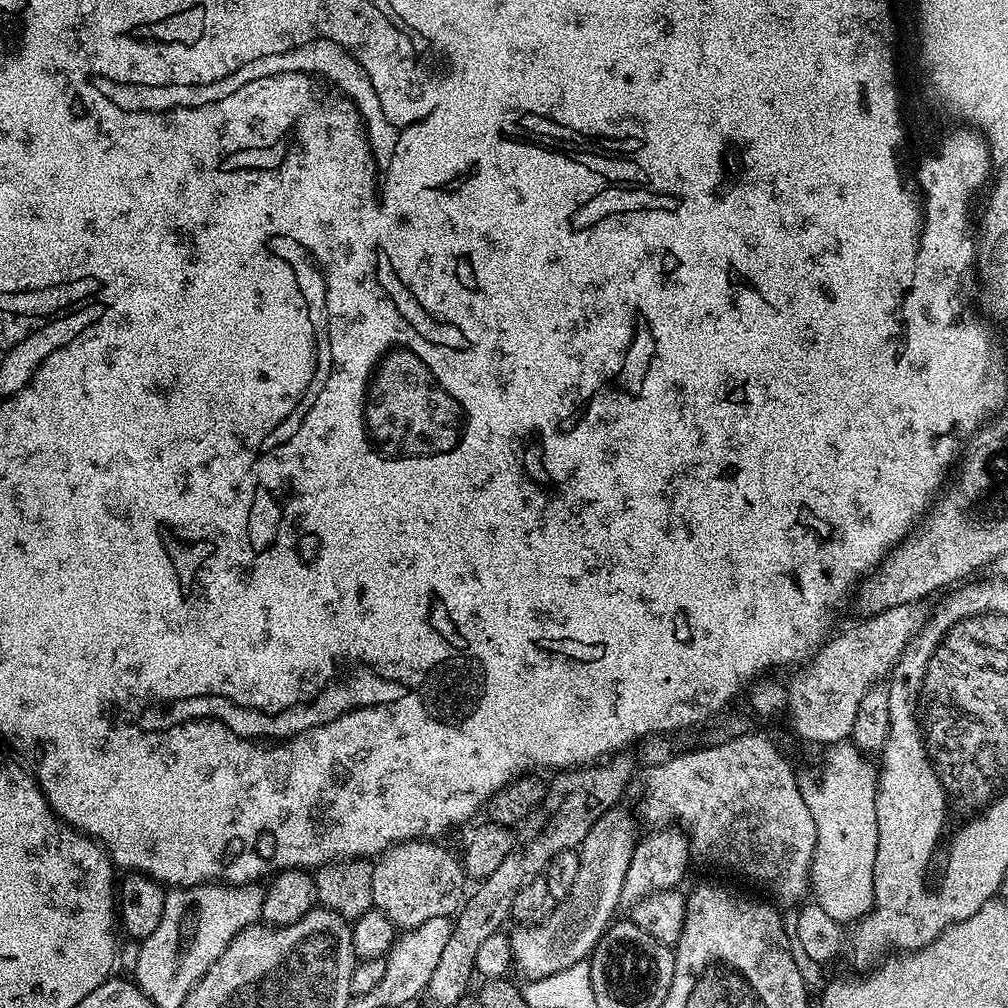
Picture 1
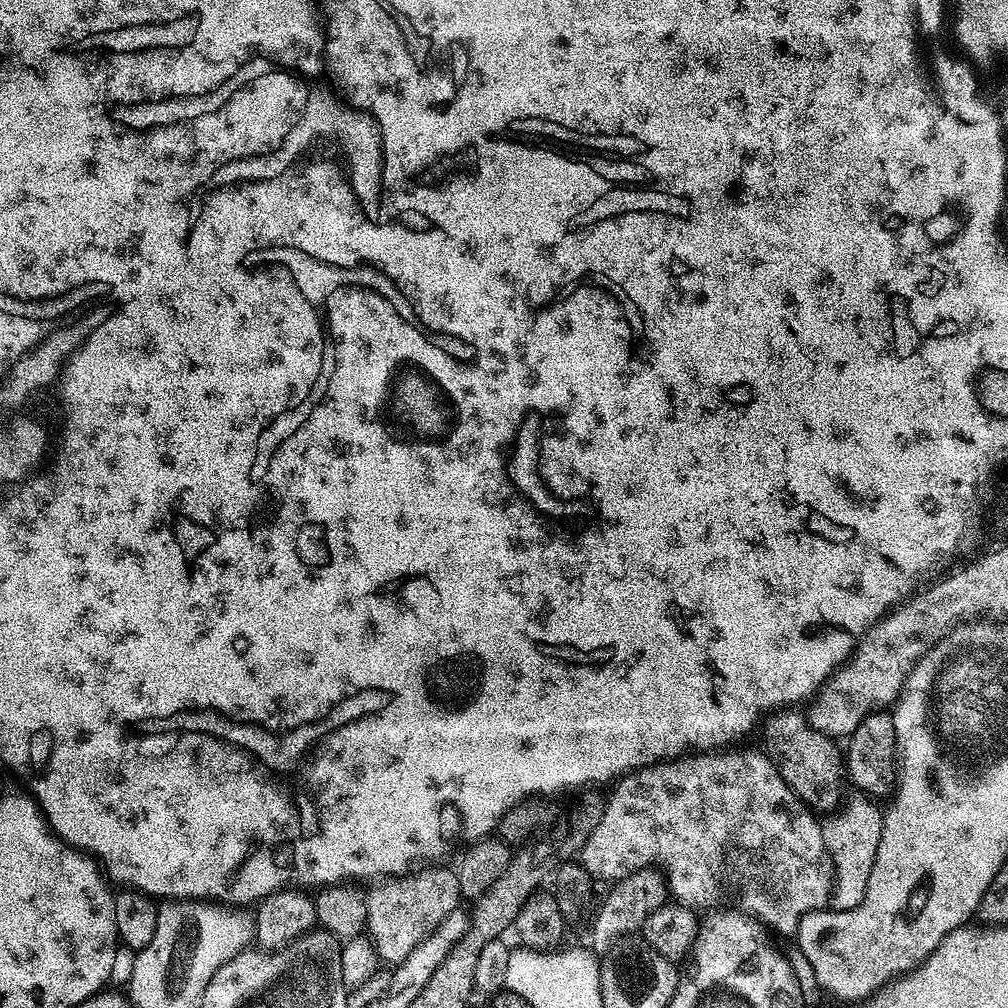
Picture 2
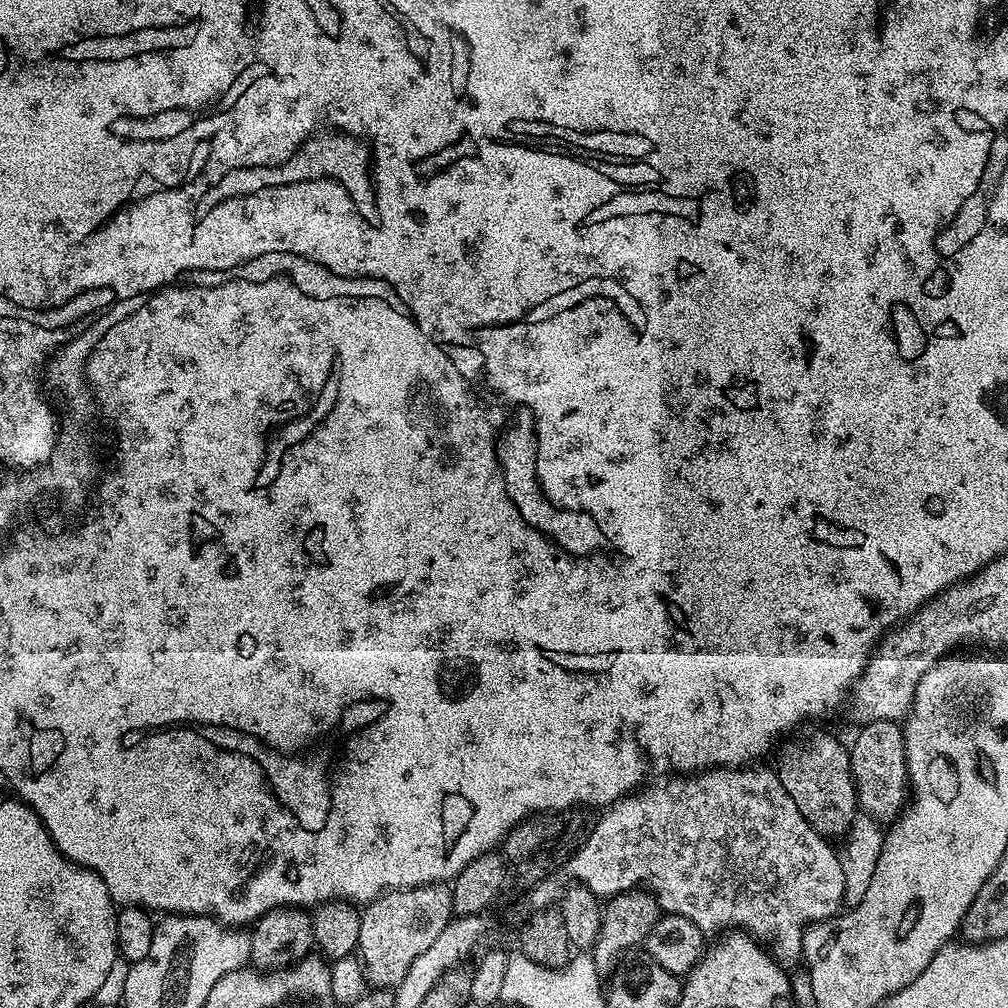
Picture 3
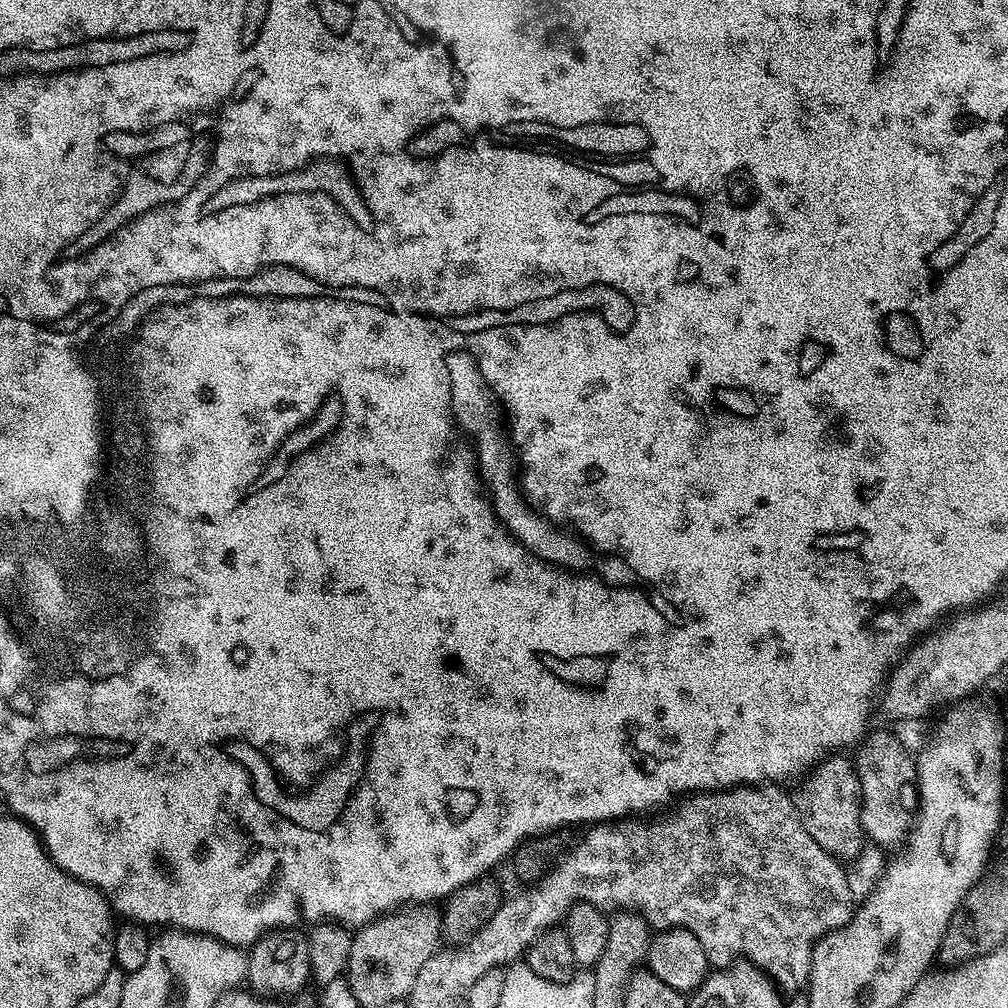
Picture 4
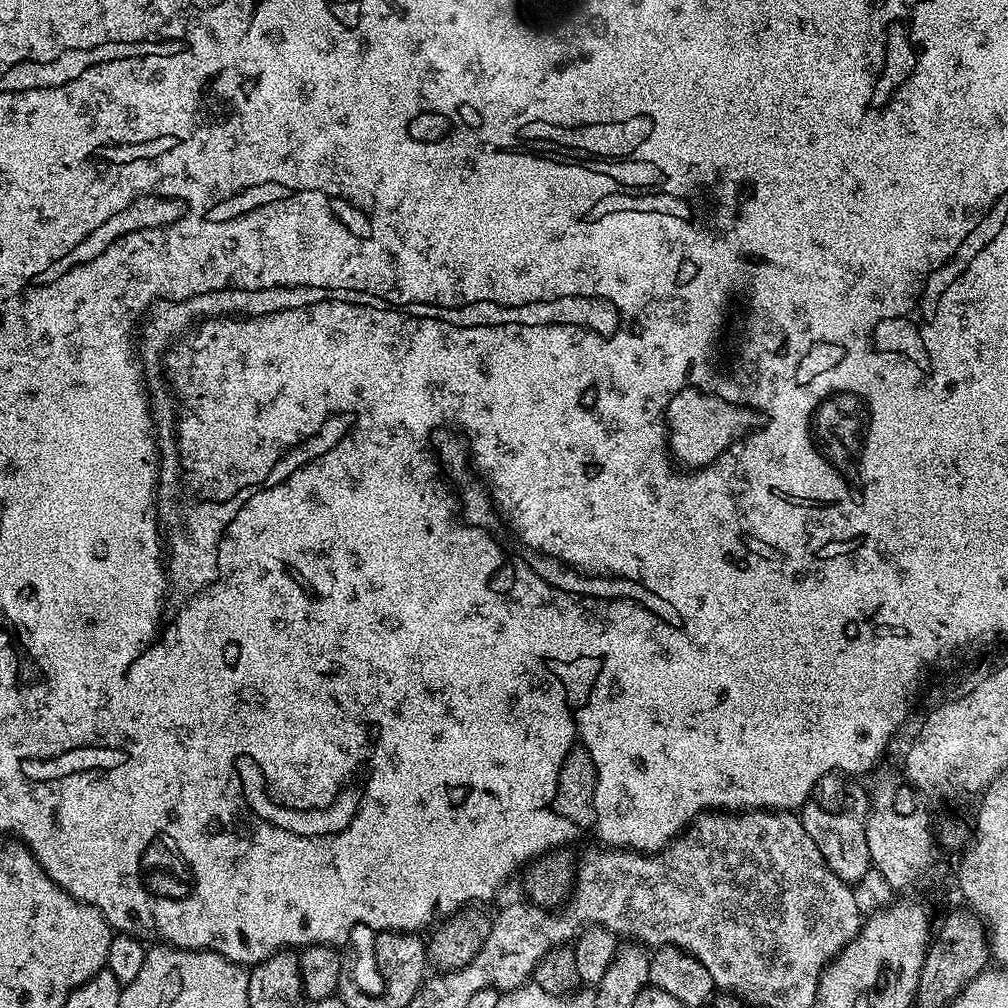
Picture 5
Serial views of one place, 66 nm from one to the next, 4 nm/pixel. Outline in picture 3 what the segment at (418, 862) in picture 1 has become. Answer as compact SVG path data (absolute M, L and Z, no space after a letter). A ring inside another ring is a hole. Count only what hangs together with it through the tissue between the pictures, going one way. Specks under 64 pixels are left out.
M447 883L422 884L415 888L397 888L373 900L360 913L359 959L364 965L367 983L373 989L395 989L406 978L406 970L425 950L430 950L438 934L454 918L452 889Z

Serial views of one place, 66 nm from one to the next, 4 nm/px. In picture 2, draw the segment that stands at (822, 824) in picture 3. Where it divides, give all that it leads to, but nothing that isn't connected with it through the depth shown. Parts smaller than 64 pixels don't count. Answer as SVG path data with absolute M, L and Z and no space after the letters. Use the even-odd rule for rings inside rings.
M783 708L765 715L760 728L764 740L762 748L797 798L817 813L828 814L841 799L840 782L845 781L846 764L841 751L839 754L835 746L837 743L831 737L814 731L807 717L798 711L796 708Z

